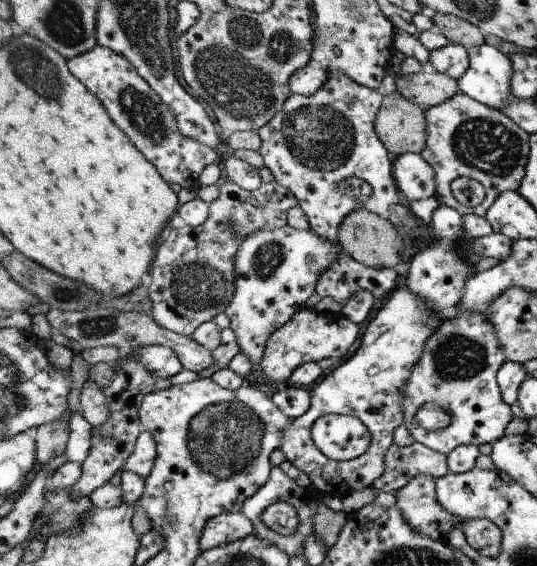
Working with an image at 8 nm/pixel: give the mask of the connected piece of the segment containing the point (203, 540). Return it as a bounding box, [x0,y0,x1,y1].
[200,512,254,550]

